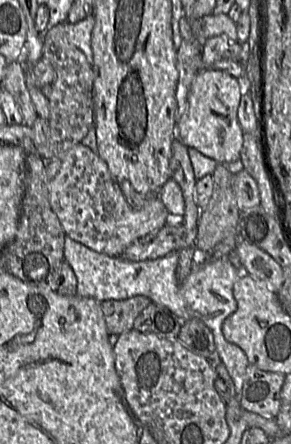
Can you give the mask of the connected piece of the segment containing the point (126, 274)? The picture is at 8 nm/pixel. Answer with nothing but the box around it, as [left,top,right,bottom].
[64,236,249,398]

